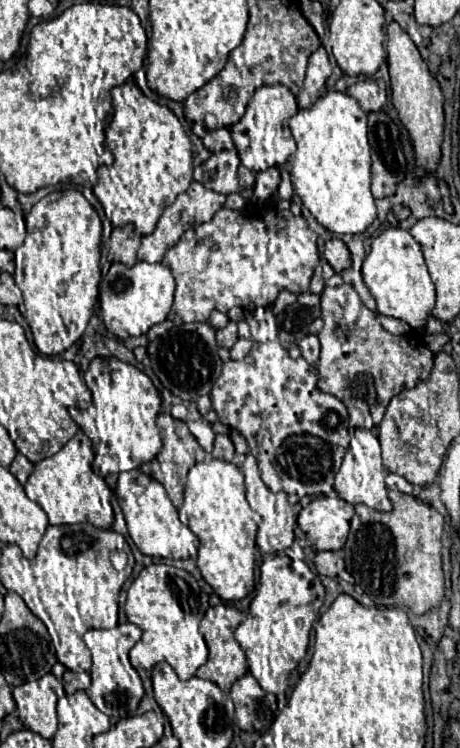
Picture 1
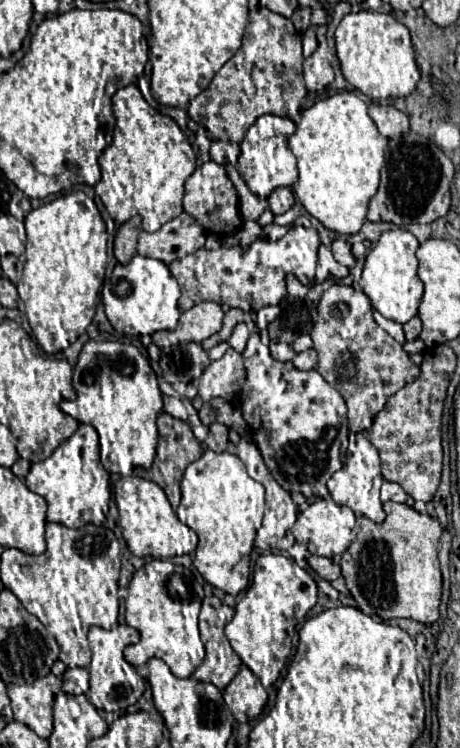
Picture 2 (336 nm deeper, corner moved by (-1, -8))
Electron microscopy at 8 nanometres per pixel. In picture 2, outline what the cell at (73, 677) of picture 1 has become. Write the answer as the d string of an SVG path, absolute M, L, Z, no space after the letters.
M68 668L64 672L64 686L66 694L86 694L88 692L88 670L86 668Z

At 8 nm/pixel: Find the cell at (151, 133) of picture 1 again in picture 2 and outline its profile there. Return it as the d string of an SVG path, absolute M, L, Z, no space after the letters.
M130 84L112 96L116 128L112 144L100 156L102 178L94 186L96 195L106 206L110 218L118 224L138 214L146 232L156 232L162 224L182 214L184 182L196 170L196 154L180 126L156 112L140 94L138 86Z

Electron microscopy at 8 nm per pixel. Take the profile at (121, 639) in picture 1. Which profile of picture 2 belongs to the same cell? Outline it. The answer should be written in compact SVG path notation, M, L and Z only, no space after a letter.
M118 624L111 630L104 628L90 628L88 632L88 642L90 642L90 650L92 650L92 664L88 668L90 672L90 690L88 690L88 698L90 702L104 712L124 712L128 706L136 704L142 694L144 694L144 678L138 676L136 668L130 666L124 660L124 648L130 644L138 643L140 635L134 628L127 624Z

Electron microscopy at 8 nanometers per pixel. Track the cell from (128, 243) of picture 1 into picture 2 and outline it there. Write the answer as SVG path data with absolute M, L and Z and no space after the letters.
M134 216L130 218L126 224L122 224L116 232L116 240L114 240L114 256L116 260L126 266L132 256L136 254L136 246L138 246L138 232L140 232L140 218Z

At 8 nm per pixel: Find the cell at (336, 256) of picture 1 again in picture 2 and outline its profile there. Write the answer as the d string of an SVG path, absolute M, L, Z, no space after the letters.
M334 240L334 242L332 242L332 252L334 252L334 258L336 258L342 266L354 268L356 260L354 260L354 256L352 256L352 252L350 252L350 244L348 244L346 240Z

